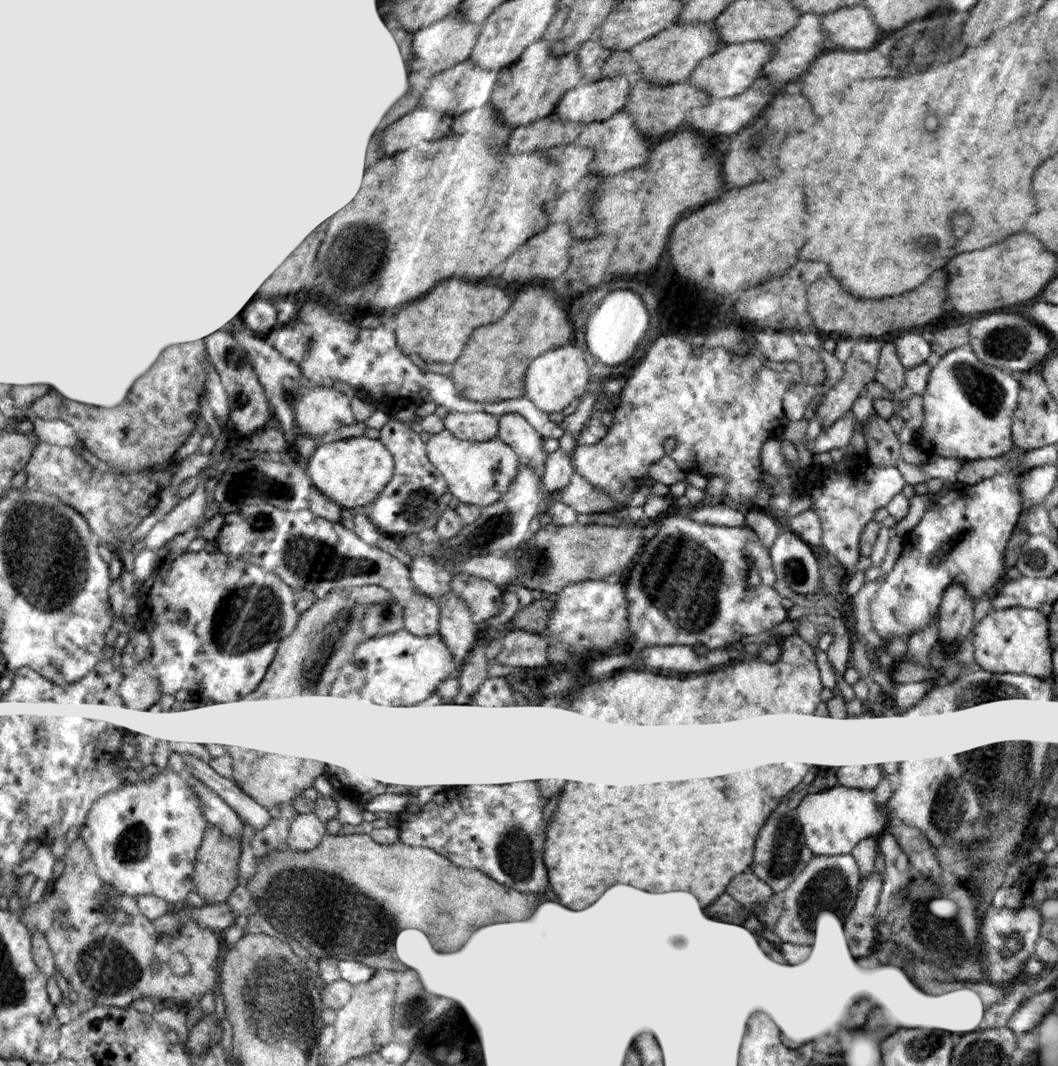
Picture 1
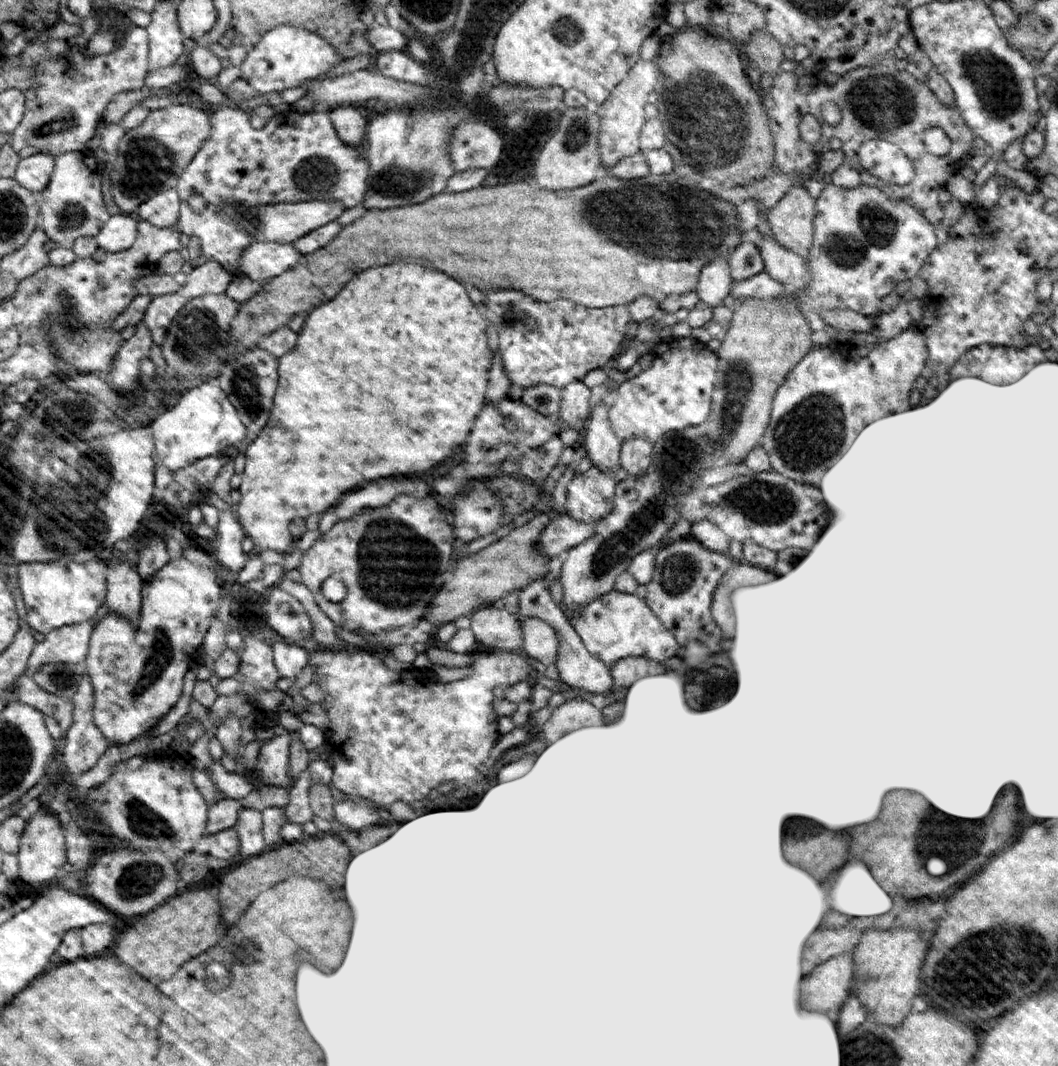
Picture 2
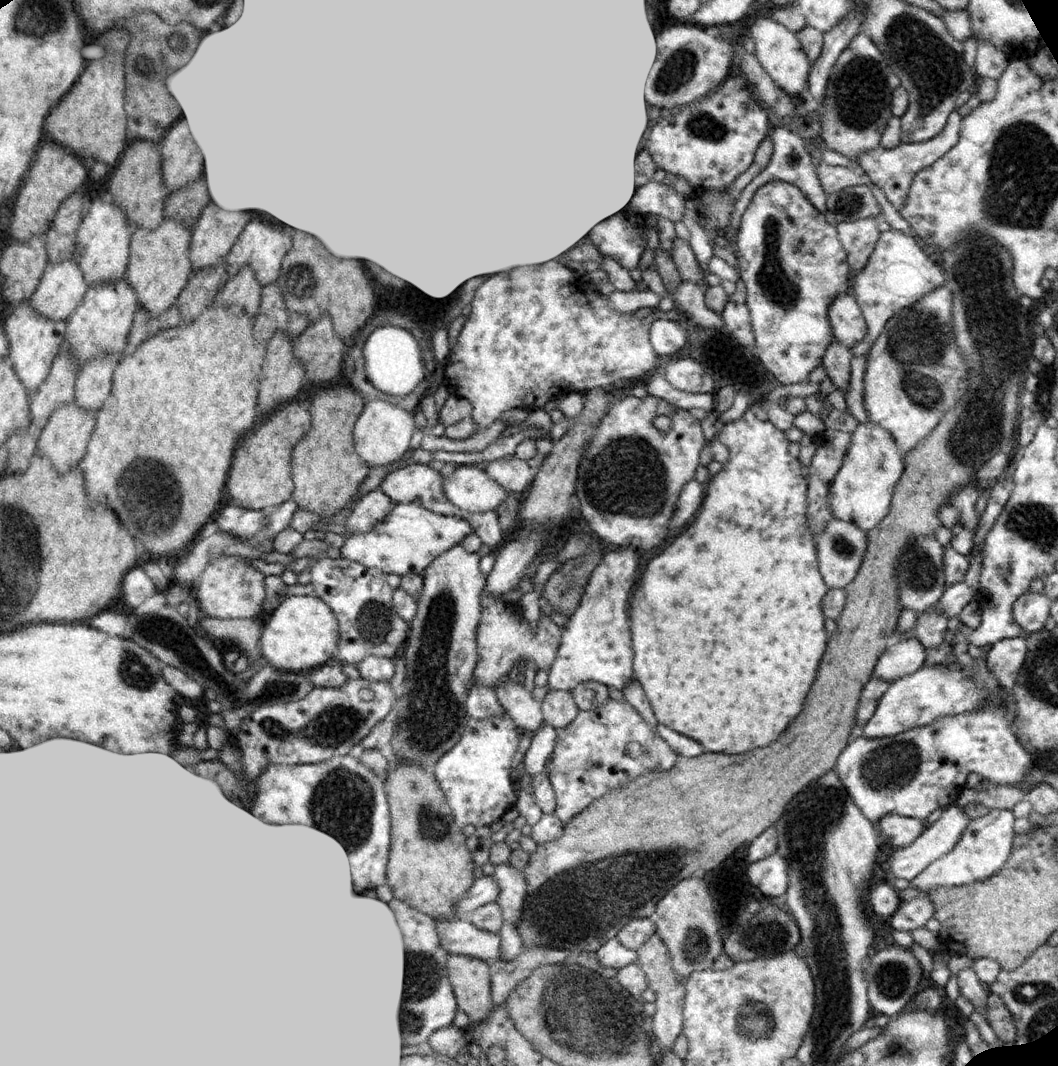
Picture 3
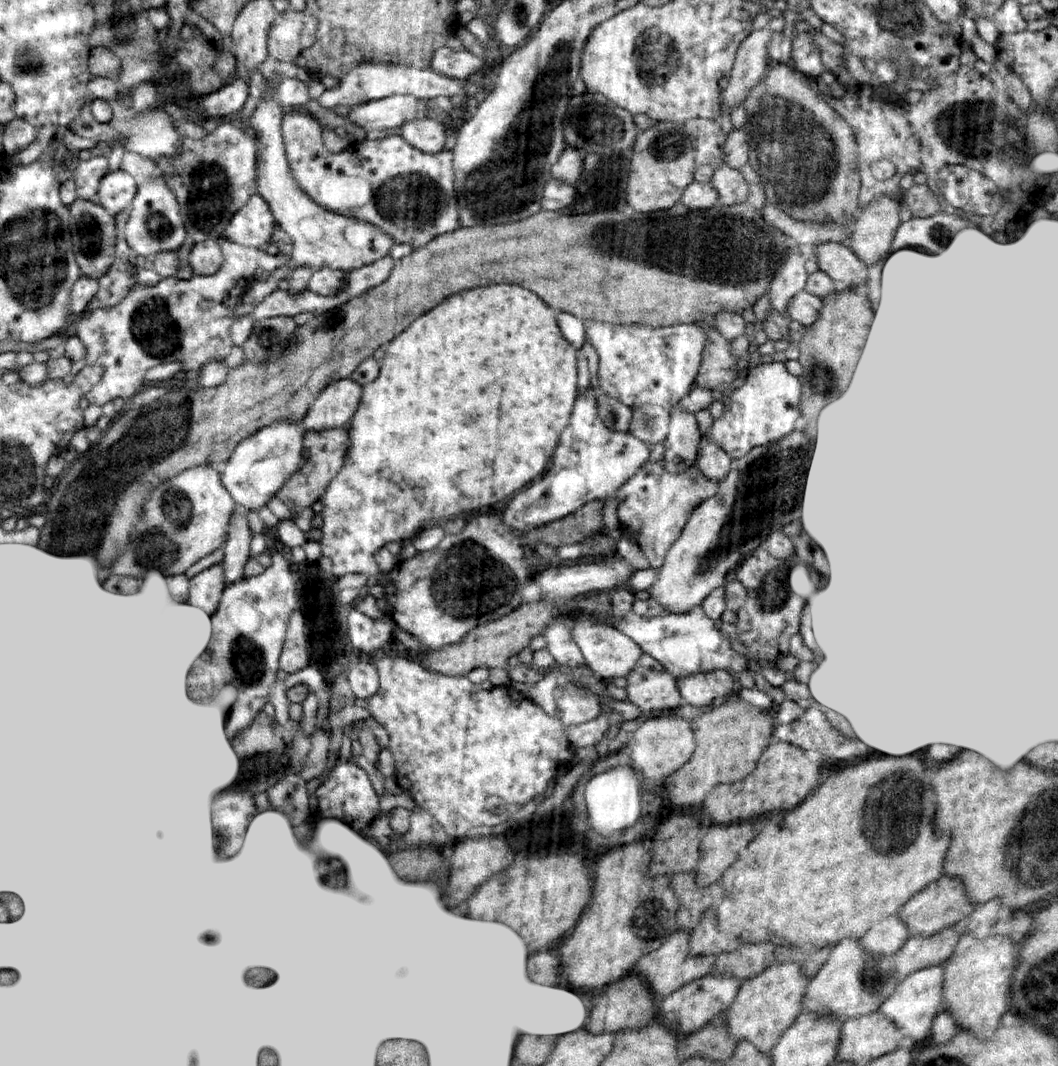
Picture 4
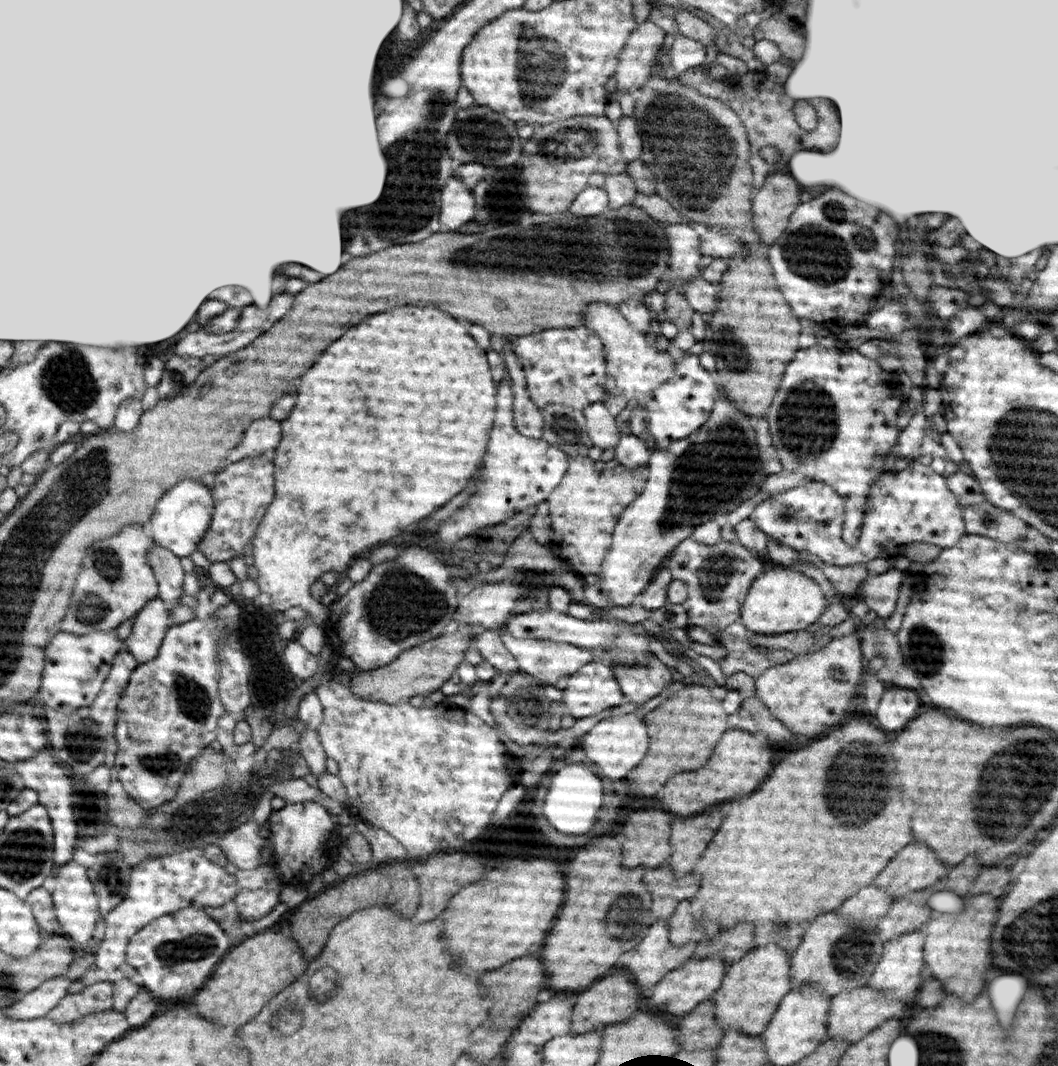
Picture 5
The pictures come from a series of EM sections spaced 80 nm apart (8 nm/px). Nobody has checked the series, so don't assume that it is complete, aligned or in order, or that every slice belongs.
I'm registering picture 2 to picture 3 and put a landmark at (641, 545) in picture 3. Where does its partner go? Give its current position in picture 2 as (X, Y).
(418, 496)

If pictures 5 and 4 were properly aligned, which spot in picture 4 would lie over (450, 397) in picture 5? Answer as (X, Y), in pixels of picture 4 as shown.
(537, 379)

